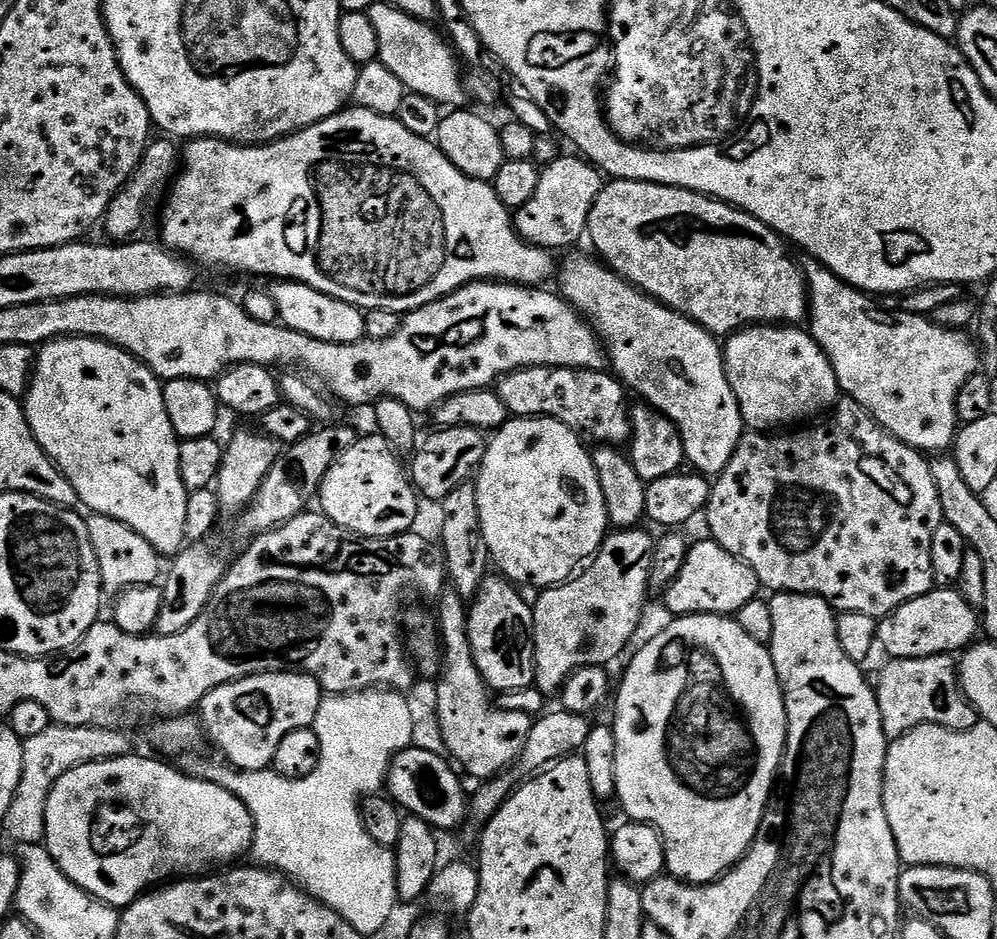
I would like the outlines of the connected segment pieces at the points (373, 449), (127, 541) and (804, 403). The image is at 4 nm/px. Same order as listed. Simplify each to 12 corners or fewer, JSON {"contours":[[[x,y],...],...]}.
{"contours":[[[361,435],[318,508],[355,536],[413,531],[418,493],[395,448]],[[87,517],[100,587],[156,584],[159,552],[118,518]],[[796,326],[727,337],[749,429],[796,426],[841,399],[828,355]]]}

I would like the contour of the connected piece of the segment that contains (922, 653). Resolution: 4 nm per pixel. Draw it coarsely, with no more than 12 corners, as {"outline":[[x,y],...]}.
{"outline":[[955,587],[883,617],[891,659],[963,653],[981,628]]}

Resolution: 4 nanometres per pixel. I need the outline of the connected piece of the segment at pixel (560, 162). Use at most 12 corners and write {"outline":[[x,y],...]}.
{"outline":[[562,154],[543,165],[534,198],[515,209],[534,248],[585,239],[606,180]]}

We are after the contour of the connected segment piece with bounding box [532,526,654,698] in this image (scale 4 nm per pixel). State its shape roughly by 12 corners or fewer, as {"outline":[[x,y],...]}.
{"outline":[[605,536],[534,600],[534,686],[611,665],[644,616],[654,536]]}

